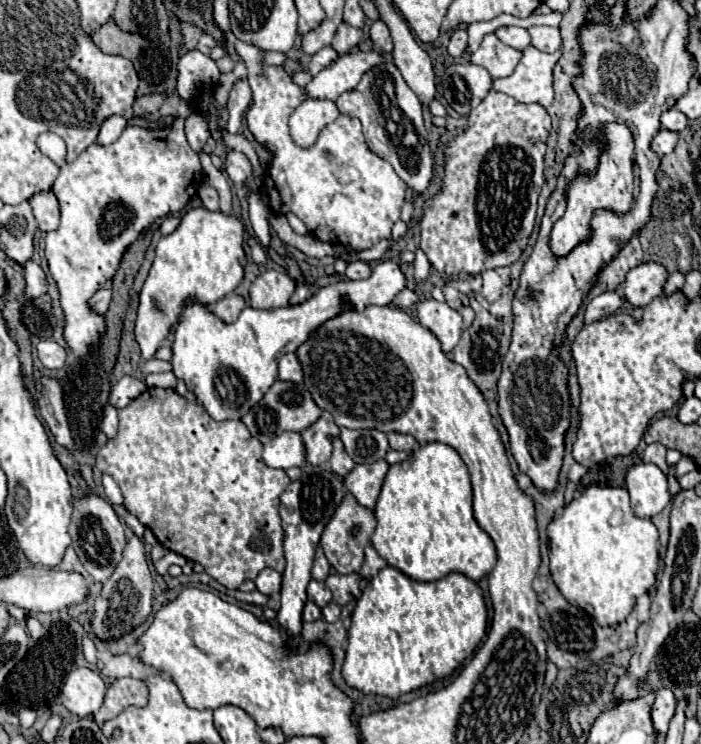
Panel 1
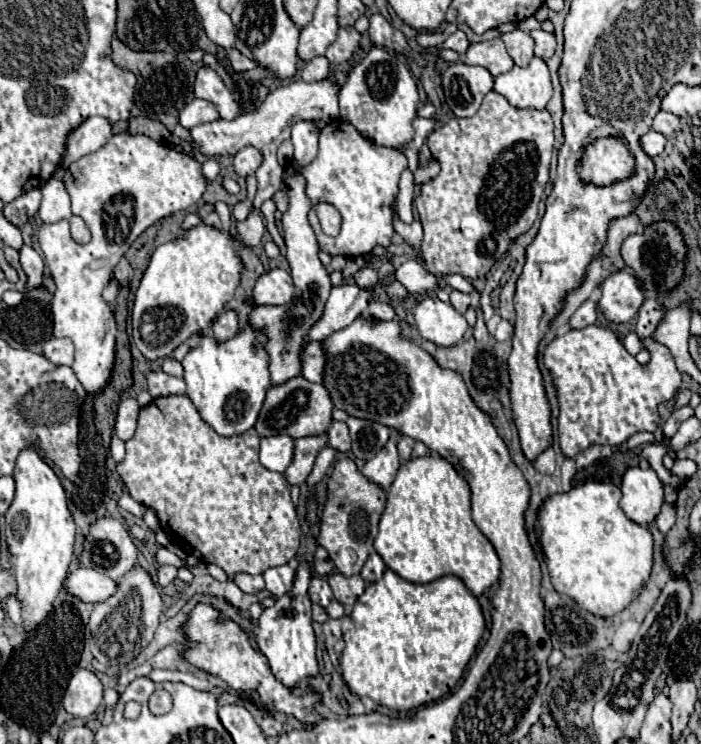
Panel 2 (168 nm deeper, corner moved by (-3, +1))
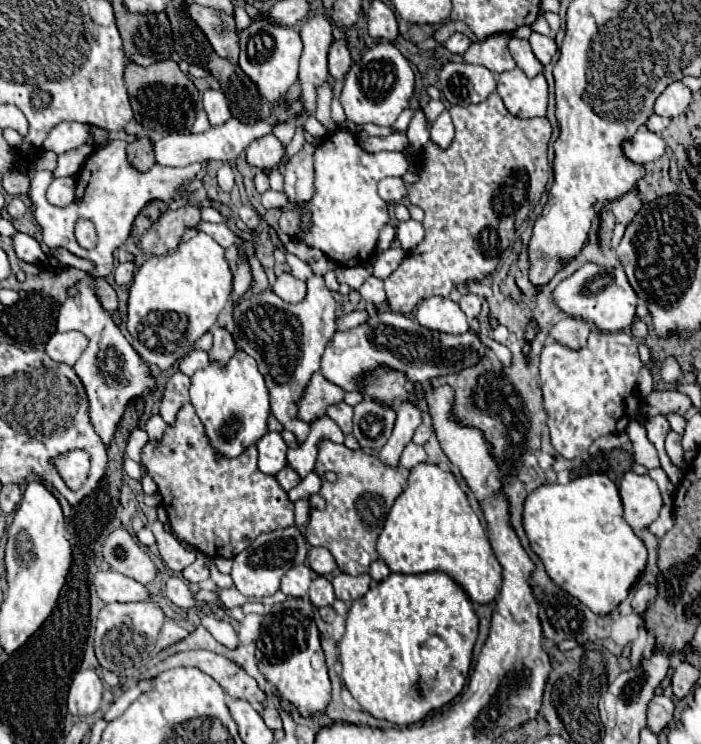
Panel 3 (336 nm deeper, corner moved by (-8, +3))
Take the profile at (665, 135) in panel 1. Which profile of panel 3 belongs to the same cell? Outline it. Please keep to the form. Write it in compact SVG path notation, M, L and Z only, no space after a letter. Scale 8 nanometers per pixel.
M640 127L640 131L624 145L624 155L634 163L650 163L658 161L664 153L666 145L664 139L656 133L652 133L648 127Z

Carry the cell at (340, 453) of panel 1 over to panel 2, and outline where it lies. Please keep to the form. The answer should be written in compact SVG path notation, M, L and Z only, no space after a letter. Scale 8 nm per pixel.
M331 421L329 425L329 431L327 431L327 437L329 437L329 445L335 447L337 451L349 451L351 449L351 437L349 437L349 429L343 421Z

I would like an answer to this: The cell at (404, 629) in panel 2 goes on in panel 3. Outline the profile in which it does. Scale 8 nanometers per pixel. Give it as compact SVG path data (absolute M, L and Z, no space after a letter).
M390 573L388 579L384 579L382 583L374 583L368 593L354 601L348 617L346 617L346 633L338 643L338 653L340 653L340 663L342 663L342 679L346 689L352 693L352 697L364 707L364 711L368 711L370 715L374 715L376 719L386 719L394 725L410 725L420 721L428 711L432 709L440 709L442 705L450 703L456 695L460 695L460 691L466 685L468 679L468 671L470 671L470 661L472 661L472 649L478 637L478 615L474 611L474 603L472 599L466 595L466 591L446 573L422 573L422 575L404 575L404 573Z

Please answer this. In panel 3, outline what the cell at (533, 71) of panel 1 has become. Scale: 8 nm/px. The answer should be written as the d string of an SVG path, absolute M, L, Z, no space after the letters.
M518 67L498 77L498 93L506 109L516 117L544 117L548 103L548 83L544 73L528 79Z

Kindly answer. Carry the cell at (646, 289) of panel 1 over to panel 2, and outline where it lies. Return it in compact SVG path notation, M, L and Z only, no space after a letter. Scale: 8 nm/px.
M621 269L609 275L601 285L601 299L597 301L597 309L611 323L625 323L635 317L643 303L643 291L635 277L631 277L629 269Z

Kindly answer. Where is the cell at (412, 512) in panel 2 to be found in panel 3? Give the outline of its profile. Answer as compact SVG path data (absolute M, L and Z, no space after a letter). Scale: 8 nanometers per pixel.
M420 463L414 469L410 469L408 475L408 485L402 491L402 495L394 501L384 529L378 537L376 551L380 559L390 567L394 573L432 573L432 571L444 571L448 573L466 593L474 603L492 603L500 591L502 585L502 565L498 563L490 541L486 537L484 525L474 513L468 495L464 489L458 485L456 477L452 471L444 471L434 463Z

